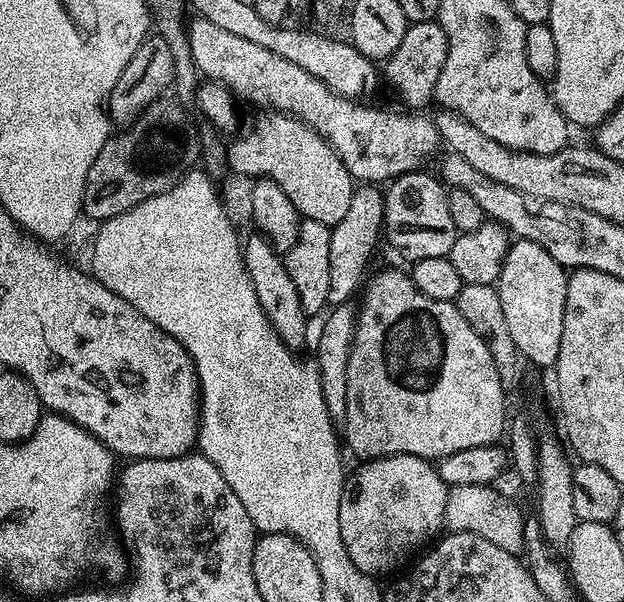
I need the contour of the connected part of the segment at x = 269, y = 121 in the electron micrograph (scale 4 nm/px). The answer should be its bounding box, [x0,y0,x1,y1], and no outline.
[227,110,356,226]

